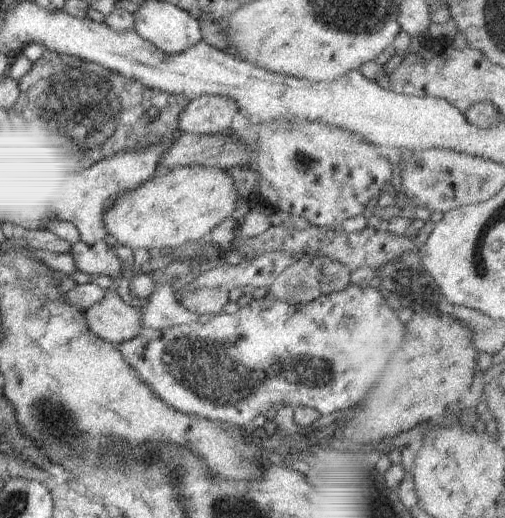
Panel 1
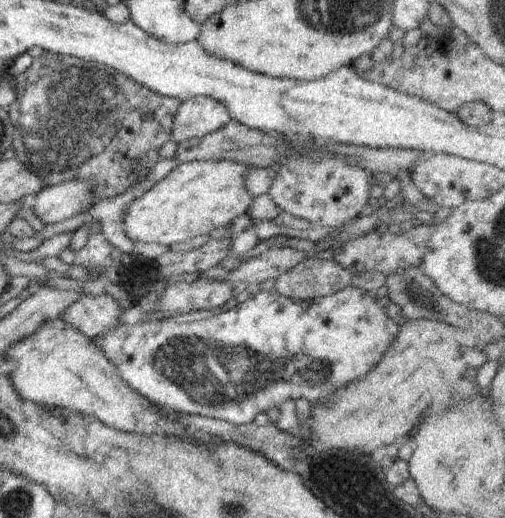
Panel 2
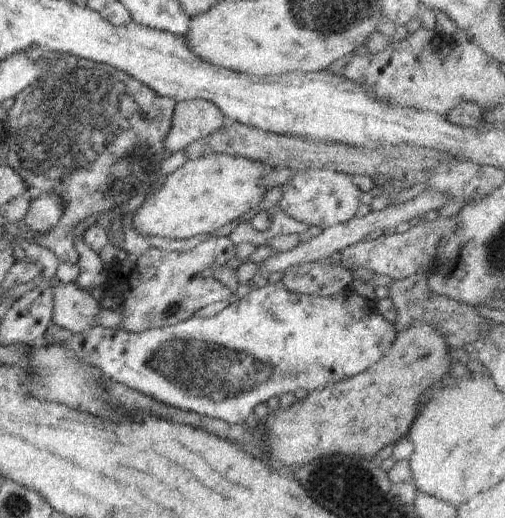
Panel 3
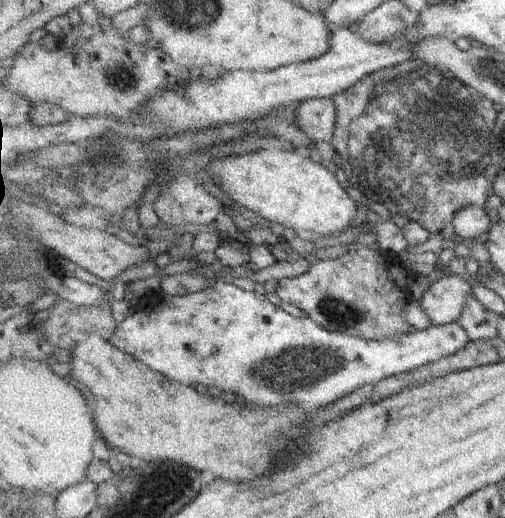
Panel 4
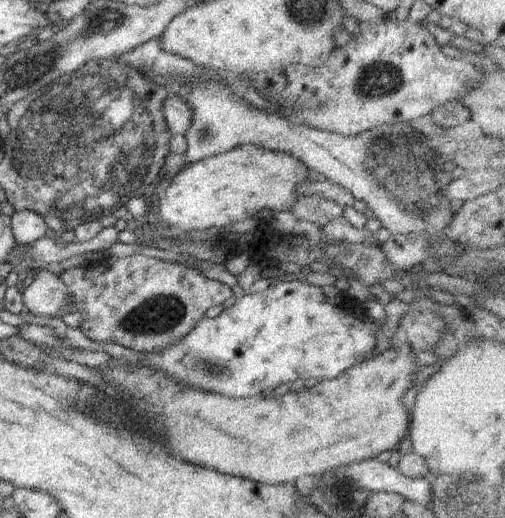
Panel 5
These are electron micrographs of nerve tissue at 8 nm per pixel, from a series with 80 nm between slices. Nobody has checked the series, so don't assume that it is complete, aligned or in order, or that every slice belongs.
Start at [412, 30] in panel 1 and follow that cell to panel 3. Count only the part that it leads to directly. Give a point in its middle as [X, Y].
[400, 4]

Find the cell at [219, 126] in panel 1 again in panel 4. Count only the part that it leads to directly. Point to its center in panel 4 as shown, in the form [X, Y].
[315, 118]

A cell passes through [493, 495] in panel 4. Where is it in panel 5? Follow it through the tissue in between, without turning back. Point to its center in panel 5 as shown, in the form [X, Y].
[40, 507]

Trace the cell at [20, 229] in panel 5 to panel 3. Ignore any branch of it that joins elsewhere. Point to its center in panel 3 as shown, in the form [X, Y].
[45, 213]

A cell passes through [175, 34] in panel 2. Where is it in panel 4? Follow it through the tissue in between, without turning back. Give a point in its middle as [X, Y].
[355, 0]

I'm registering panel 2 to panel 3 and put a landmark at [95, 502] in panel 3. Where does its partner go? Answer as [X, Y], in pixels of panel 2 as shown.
[95, 502]

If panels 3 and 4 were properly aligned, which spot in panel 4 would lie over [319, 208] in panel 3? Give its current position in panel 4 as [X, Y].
[185, 208]

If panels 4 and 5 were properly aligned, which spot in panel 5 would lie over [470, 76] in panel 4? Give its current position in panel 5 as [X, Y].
[34, 76]

